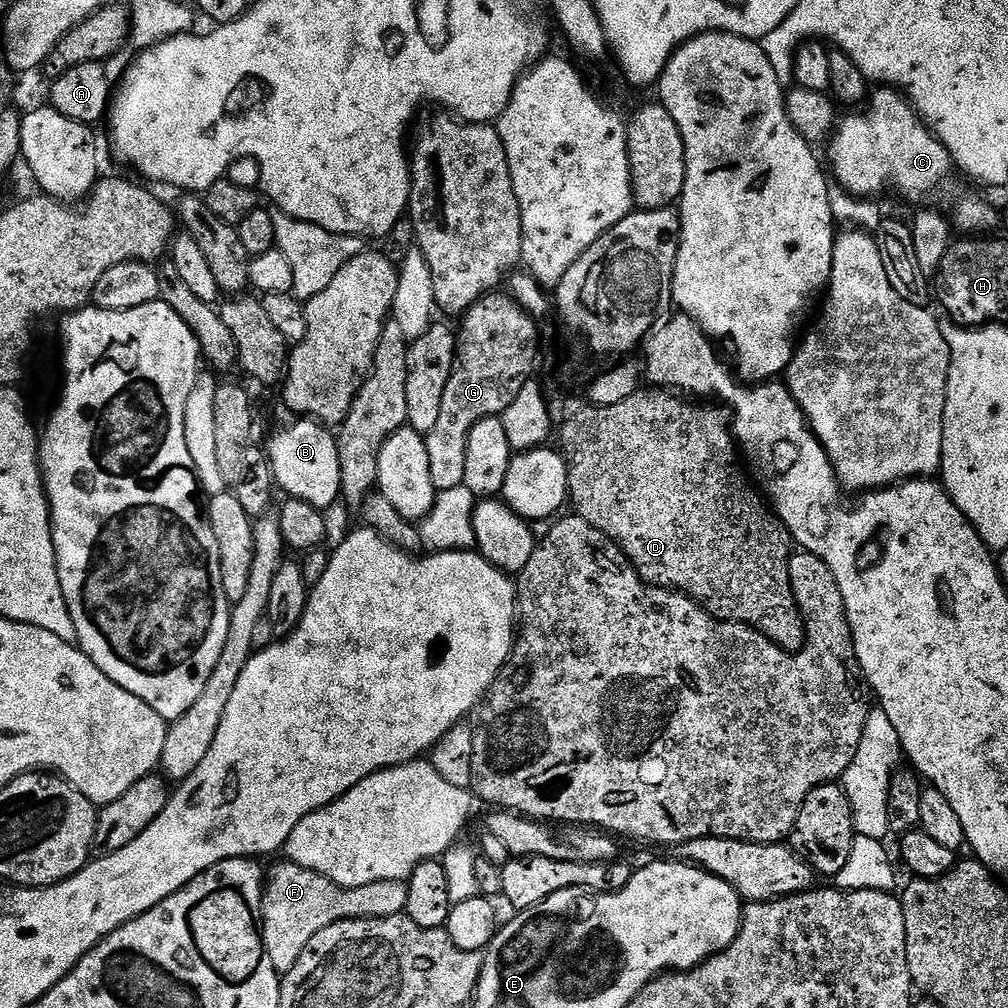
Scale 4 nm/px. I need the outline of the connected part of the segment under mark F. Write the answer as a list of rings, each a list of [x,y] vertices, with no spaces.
[[[291,862],[276,864],[266,876],[264,905],[260,911],[264,949],[270,954],[277,972],[289,972],[298,962],[302,950],[318,934],[334,922],[373,920],[401,915],[408,906],[408,885],[403,880],[370,882],[370,886],[343,888],[314,870],[306,870]]]

